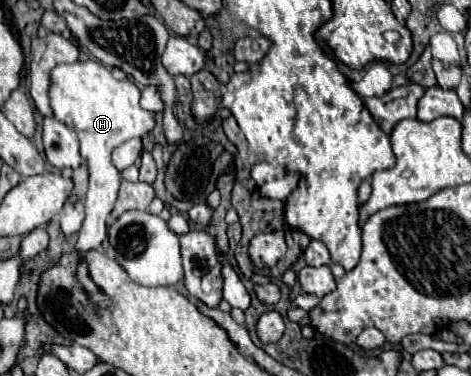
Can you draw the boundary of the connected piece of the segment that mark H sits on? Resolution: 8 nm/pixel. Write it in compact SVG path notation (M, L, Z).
M83 60L73 64L59 64L51 72L49 98L53 108L53 118L63 122L67 128L75 130L81 156L89 168L89 188L85 196L85 220L79 230L77 250L93 250L107 238L107 216L117 200L121 174L111 168L111 152L129 138L145 138L155 124L155 116L139 106L139 88L131 80L115 80L111 70L101 62Z

